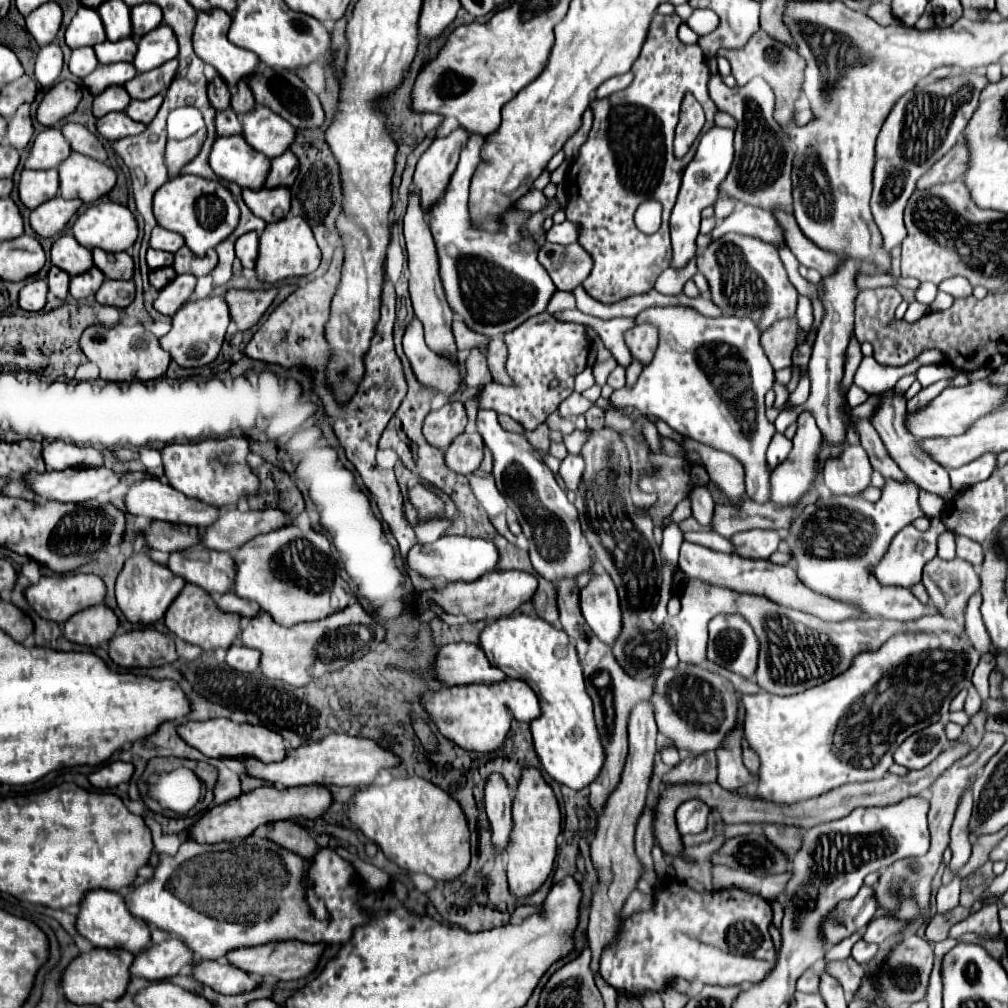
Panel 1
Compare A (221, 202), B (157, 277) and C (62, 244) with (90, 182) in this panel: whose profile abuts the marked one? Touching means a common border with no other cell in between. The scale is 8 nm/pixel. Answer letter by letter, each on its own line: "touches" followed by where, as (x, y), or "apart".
A: apart
B: apart
C: apart

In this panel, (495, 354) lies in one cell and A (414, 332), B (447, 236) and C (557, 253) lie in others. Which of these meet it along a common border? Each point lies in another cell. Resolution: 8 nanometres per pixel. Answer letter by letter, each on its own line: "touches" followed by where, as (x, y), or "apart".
A: apart
B: touches (497, 336)
C: apart

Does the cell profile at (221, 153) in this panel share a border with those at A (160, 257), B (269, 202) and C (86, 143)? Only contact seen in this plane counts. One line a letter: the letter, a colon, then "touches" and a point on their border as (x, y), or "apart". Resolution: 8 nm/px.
A: apart
B: touches (253, 189)
C: apart

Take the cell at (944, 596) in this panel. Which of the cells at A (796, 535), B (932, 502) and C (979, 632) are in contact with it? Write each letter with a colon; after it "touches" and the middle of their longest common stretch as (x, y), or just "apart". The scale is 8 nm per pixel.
A: touches (935, 608)
B: apart
C: touches (966, 604)

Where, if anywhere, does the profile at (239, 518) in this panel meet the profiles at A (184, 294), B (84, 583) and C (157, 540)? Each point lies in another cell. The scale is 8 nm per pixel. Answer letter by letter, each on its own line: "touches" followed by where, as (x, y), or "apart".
A: apart
B: apart
C: touches (199, 535)

